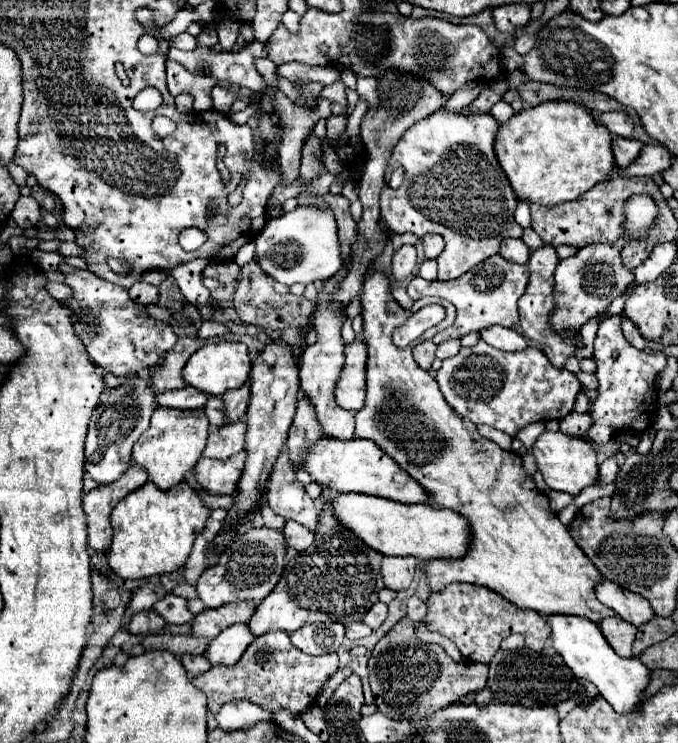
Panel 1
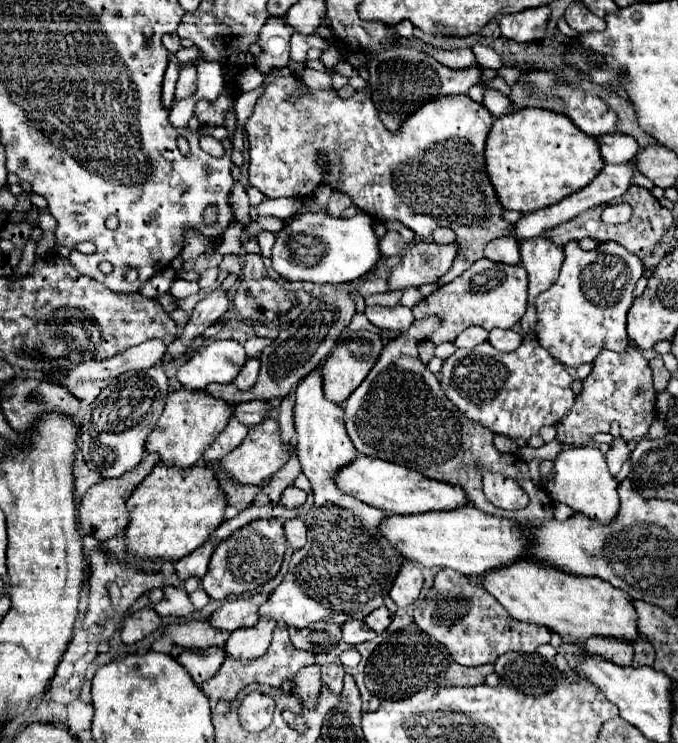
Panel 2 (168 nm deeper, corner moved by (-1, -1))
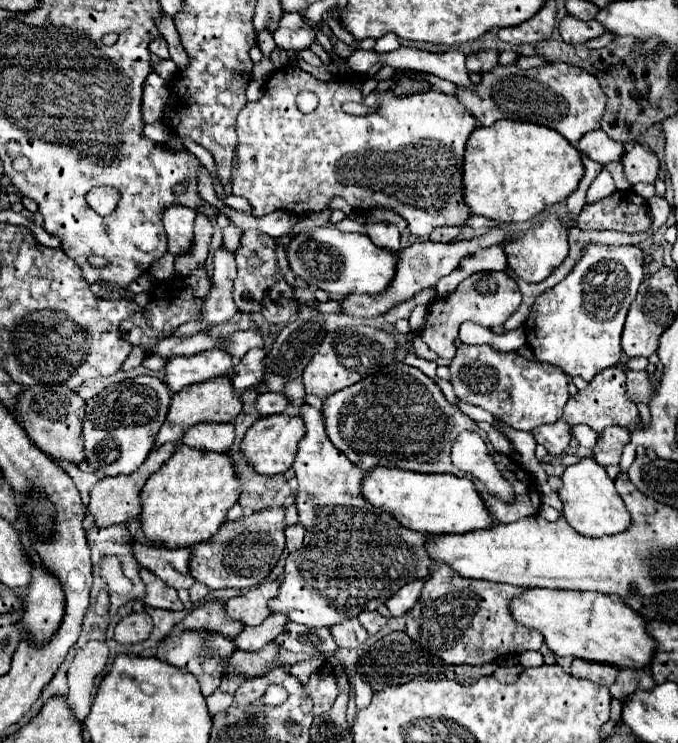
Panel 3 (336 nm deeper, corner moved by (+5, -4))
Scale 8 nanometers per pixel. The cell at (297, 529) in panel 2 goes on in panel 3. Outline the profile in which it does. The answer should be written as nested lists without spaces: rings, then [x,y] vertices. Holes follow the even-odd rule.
[[[289,525],[285,527],[285,537],[287,537],[287,551],[293,553],[301,547],[303,543],[303,535],[305,535],[305,529],[301,525]]]

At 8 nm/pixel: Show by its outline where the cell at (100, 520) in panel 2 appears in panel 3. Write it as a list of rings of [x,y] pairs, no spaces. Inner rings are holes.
[[[165,443],[163,447],[159,449],[153,449],[151,455],[145,459],[145,463],[133,471],[131,475],[119,475],[119,477],[111,477],[111,479],[101,479],[95,483],[95,487],[91,489],[91,501],[87,505],[87,513],[95,519],[93,525],[95,527],[111,527],[111,525],[119,525],[119,523],[127,523],[131,519],[135,519],[141,511],[139,507],[139,491],[141,487],[145,485],[145,481],[149,479],[151,473],[155,473],[169,457],[171,457],[171,451],[175,451],[177,445],[173,443]]]

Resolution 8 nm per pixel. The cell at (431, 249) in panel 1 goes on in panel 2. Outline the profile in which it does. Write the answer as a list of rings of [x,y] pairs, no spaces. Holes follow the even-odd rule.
[[[437,228],[433,232],[433,240],[439,242],[439,244],[453,244],[455,242],[455,232],[451,228]]]

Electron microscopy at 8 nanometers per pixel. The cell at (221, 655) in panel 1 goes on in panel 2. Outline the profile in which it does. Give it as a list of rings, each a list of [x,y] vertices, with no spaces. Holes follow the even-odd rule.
[[[261,618],[257,622],[257,626],[251,628],[239,628],[235,630],[227,644],[225,644],[225,652],[231,658],[243,660],[243,658],[259,658],[271,642],[271,634],[275,630],[277,622],[269,620],[269,618]]]

